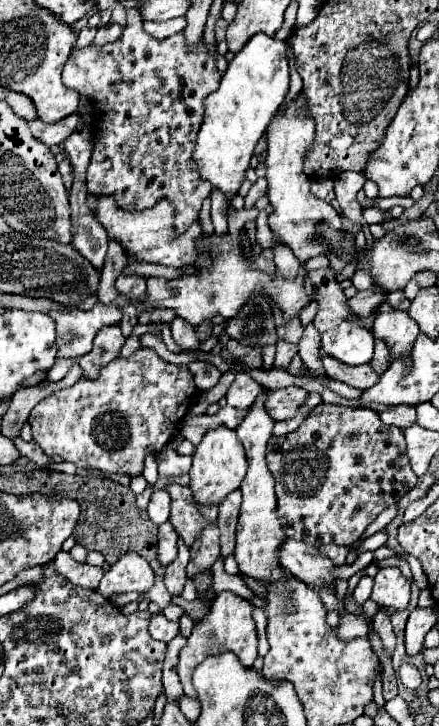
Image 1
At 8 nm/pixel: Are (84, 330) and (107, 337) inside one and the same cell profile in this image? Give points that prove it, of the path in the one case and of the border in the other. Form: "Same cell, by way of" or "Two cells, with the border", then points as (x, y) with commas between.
Two cells, with the border (77, 360), (79, 357), (85, 356), (86, 354), (90, 353), (90, 350), (92, 350), (93, 348), (93, 341), (95, 335), (103, 327), (119, 325)

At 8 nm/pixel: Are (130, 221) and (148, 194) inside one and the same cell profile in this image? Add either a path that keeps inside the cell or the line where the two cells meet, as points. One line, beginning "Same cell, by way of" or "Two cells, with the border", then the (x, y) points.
Two cells, with the border (113, 198), (117, 205), (125, 211), (150, 209), (161, 199), (166, 199), (174, 206)

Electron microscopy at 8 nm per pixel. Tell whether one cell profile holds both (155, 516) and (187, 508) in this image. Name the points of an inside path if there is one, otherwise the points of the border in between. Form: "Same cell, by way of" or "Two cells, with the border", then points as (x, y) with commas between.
Two cells, with the border (165, 490), (167, 490), (171, 496), (171, 510), (169, 521)

